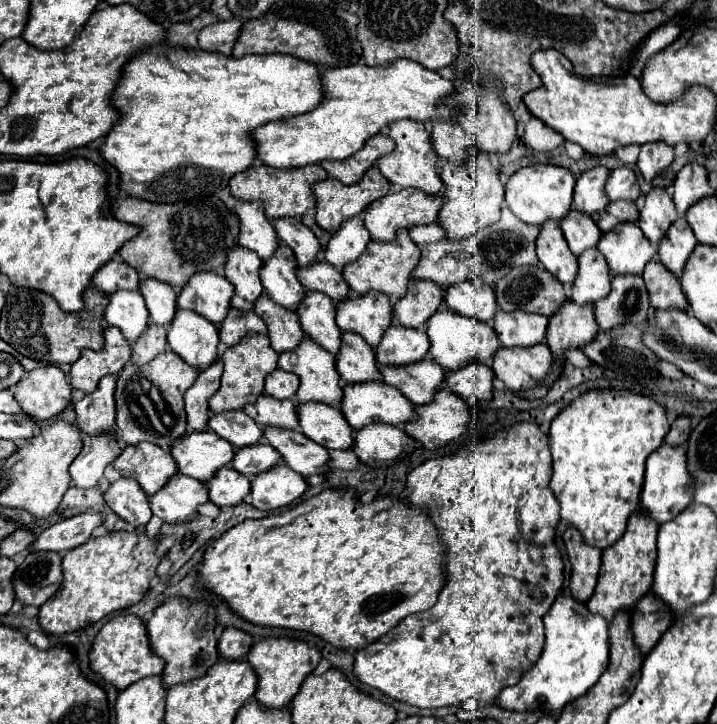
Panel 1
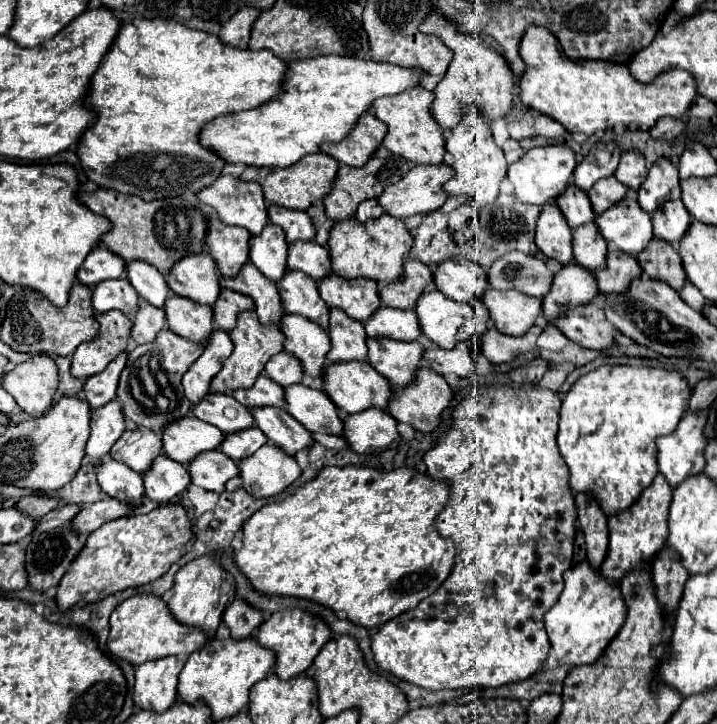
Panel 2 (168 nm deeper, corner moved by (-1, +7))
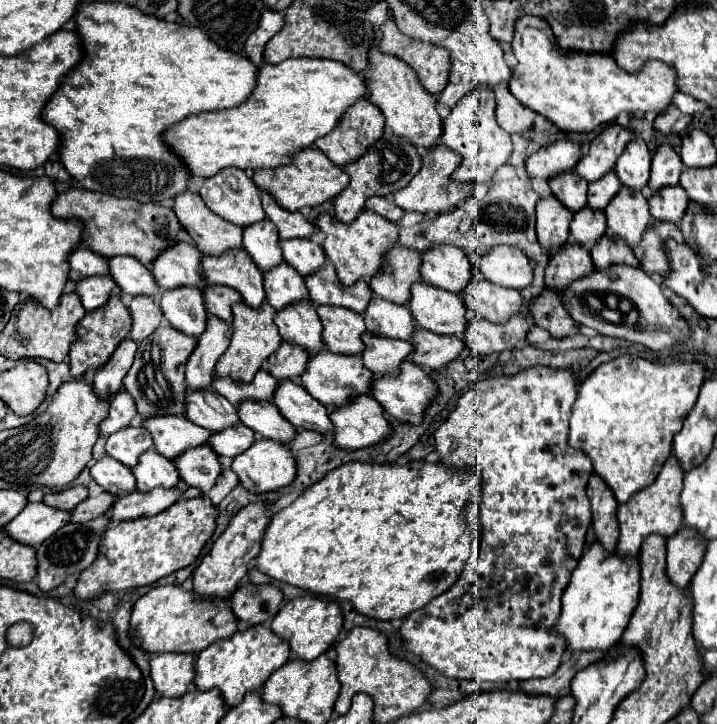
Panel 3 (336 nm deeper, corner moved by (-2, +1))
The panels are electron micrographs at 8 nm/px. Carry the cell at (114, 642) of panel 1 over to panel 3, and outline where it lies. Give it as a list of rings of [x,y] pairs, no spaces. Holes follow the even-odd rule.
[[[177,585],[155,587],[143,595],[131,611],[129,619],[139,647],[145,653],[199,653],[215,641],[227,639],[237,631],[237,619],[227,601],[201,601],[191,591],[183,591]]]

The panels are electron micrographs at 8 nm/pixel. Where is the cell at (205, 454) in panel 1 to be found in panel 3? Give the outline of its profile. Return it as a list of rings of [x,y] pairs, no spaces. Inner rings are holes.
[[[185,415],[151,417],[143,421],[143,427],[153,435],[155,449],[171,461],[183,455],[183,451],[189,451],[191,447],[205,445],[211,437],[211,431],[191,423]]]

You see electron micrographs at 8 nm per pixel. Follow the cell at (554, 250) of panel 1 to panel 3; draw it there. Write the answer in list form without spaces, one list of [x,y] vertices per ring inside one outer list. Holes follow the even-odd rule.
[[[553,195],[537,203],[537,239],[539,245],[553,255],[569,241],[569,225],[573,213],[563,207]]]

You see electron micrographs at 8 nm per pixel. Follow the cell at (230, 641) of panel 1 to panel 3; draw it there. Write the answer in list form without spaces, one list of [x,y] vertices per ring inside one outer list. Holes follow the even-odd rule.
[[[241,585],[235,595],[231,595],[231,609],[239,621],[247,625],[261,625],[277,615],[283,595],[273,585]]]

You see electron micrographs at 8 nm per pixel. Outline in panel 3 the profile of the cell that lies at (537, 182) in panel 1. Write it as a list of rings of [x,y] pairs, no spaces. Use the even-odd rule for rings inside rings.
[[[557,141],[529,155],[525,167],[531,179],[549,181],[561,173],[573,171],[577,161],[579,161],[579,145],[571,141]]]

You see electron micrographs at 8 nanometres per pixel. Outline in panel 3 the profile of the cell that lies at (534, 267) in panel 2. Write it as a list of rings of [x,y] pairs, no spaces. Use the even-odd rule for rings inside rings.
[[[493,247],[489,255],[481,257],[479,271],[483,277],[499,287],[523,291],[533,283],[533,265],[517,247]]]

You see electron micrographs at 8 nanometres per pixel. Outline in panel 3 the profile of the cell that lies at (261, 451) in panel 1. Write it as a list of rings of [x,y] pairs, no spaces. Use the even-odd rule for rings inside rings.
[[[241,423],[235,427],[223,429],[219,433],[213,433],[207,441],[207,445],[211,445],[211,449],[217,455],[223,455],[229,459],[235,459],[237,455],[247,451],[247,447],[251,447],[251,443],[255,443],[255,433]]]

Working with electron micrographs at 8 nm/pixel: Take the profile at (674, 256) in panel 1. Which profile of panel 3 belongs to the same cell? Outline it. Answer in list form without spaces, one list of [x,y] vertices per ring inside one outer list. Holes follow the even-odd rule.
[[[679,185],[665,187],[663,191],[649,195],[649,207],[655,221],[667,221],[677,225],[683,219],[687,205],[689,205],[687,193]]]

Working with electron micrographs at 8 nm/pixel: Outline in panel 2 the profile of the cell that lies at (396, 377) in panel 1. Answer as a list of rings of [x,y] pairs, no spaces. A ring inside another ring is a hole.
[[[368,337],[368,363],[396,387],[406,387],[414,381],[422,353],[424,347],[418,341]]]

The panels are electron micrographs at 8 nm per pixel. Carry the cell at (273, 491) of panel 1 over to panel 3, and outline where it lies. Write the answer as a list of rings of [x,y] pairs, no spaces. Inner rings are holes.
[[[271,439],[255,441],[245,453],[241,453],[237,459],[233,459],[231,469],[237,473],[241,485],[255,495],[283,489],[295,479],[295,459],[293,459],[291,451],[283,443],[275,443]]]

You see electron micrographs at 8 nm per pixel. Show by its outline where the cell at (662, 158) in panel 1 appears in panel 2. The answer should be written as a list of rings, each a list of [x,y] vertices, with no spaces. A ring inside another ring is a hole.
[[[662,117],[662,121],[656,121],[654,129],[650,129],[650,135],[654,139],[676,139],[684,131],[684,121],[674,117]]]

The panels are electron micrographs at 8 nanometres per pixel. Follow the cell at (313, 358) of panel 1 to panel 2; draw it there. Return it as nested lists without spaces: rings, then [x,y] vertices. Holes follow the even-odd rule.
[[[284,315],[280,319],[280,331],[286,337],[284,349],[302,361],[304,373],[320,377],[326,365],[326,353],[330,351],[326,329],[300,315]]]

